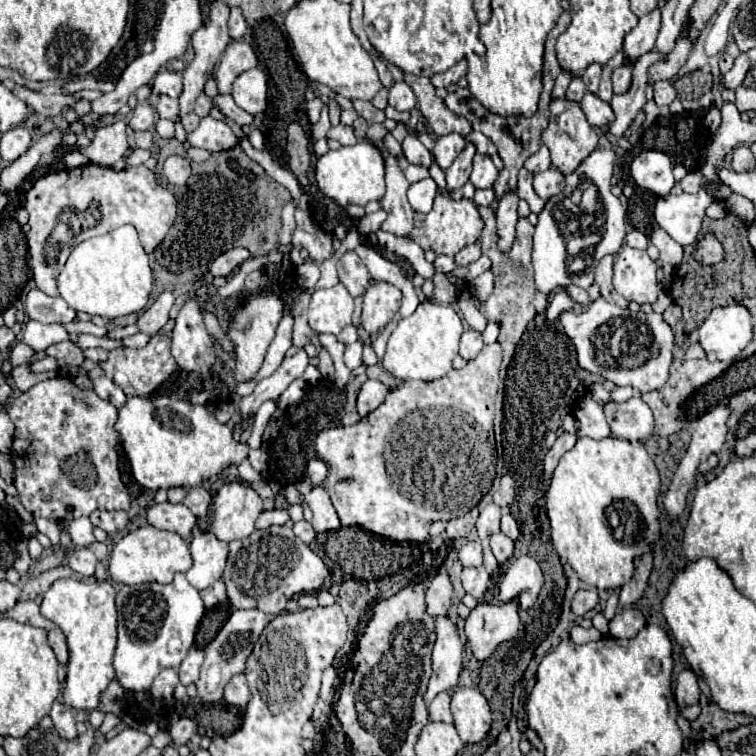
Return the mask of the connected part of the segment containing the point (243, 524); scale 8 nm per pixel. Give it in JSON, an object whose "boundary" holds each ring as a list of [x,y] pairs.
{"boundary":[[[228,483],[220,487],[214,497],[210,531],[226,543],[248,537],[254,531],[254,521],[262,511],[262,499],[254,489]]]}

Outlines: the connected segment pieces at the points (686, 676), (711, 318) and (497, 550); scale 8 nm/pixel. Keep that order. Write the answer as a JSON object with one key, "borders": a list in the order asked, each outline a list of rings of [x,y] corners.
{"borders":[[[[690,669],[680,671],[674,693],[676,693],[676,703],[678,703],[680,709],[698,703],[698,699],[700,699],[700,689],[698,689],[696,675],[694,675]]],[[[744,305],[716,307],[700,327],[700,345],[720,361],[734,359],[752,341],[752,315]]],[[[496,533],[494,537],[490,537],[490,549],[498,559],[498,563],[504,565],[514,555],[514,541],[504,533]]]]}

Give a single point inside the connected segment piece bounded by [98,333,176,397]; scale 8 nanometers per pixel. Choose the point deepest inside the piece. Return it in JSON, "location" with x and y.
{"location":[138,372]}

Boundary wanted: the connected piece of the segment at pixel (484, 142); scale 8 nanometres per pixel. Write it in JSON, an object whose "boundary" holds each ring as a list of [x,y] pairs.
{"boundary":[[[470,131],[468,137],[466,137],[466,141],[472,143],[478,153],[484,153],[484,155],[494,155],[494,153],[496,153],[494,143],[492,143],[486,135],[482,135],[480,131]]]}

